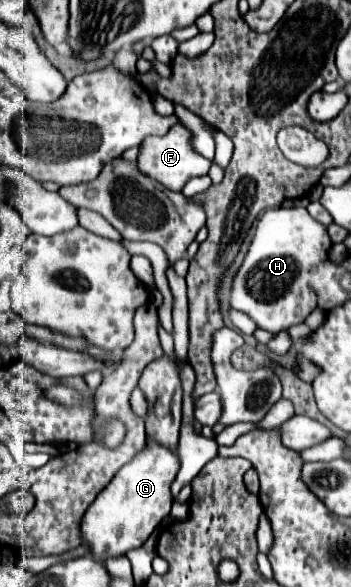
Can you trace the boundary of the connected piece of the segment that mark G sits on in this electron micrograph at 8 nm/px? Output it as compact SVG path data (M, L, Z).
M148 441L144 451L140 451L128 465L124 465L86 509L80 523L80 537L82 545L88 549L88 555L98 563L106 563L108 559L126 555L130 549L144 545L160 521L170 513L170 483L174 481L176 471L176 453Z

